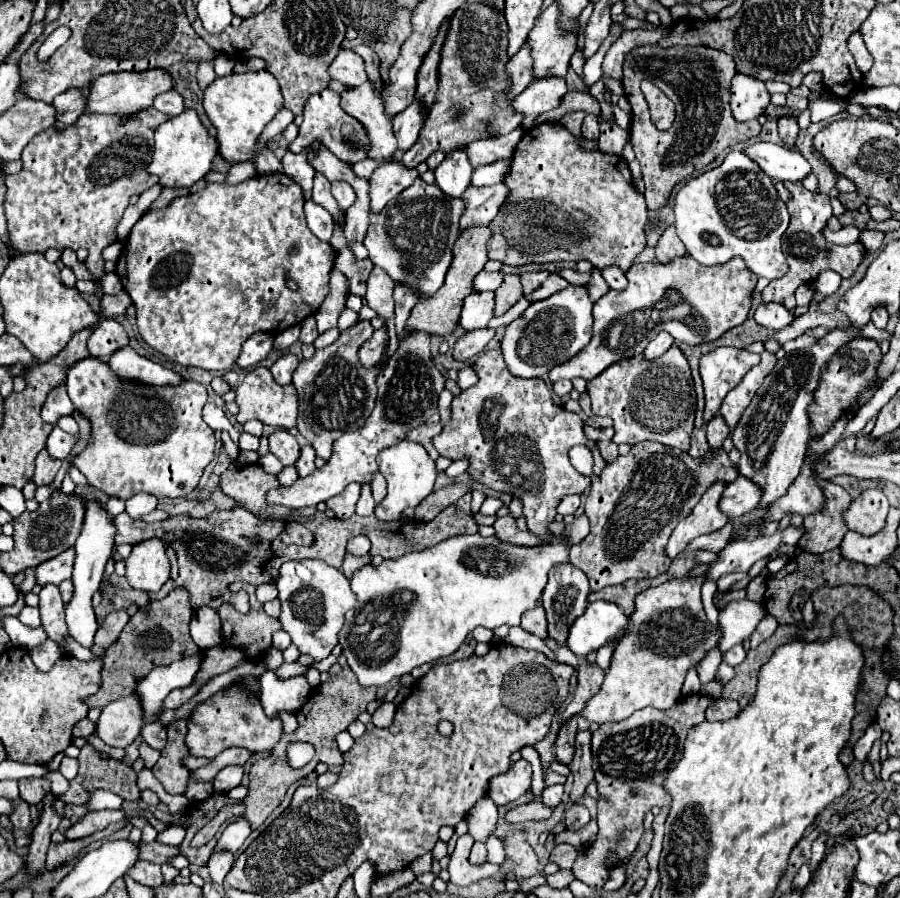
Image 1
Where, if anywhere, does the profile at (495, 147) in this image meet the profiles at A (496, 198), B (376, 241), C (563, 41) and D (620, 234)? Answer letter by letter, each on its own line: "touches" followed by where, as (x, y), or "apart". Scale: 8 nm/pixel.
A: apart
B: apart
C: apart
D: touches (517, 144)

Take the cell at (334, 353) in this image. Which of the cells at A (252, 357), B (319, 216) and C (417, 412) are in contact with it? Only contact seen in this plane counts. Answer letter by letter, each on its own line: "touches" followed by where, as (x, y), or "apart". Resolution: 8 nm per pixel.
A: apart
B: apart
C: touches (365, 419)

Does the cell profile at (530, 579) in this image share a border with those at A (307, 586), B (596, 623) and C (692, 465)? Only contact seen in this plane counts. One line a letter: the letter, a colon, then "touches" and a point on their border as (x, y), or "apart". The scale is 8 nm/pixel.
A: touches (348, 610)
B: apart
C: touches (568, 553)

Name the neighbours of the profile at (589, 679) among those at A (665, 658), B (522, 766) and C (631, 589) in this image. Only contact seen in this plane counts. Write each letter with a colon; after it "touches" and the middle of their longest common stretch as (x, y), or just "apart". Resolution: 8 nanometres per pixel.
A: touches (594, 694)
B: apart
C: apart

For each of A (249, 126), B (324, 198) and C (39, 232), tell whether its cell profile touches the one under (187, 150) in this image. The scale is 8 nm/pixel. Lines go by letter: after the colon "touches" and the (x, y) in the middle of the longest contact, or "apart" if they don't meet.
A: touches (217, 144)
B: apart
C: touches (152, 152)

